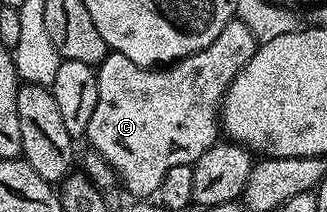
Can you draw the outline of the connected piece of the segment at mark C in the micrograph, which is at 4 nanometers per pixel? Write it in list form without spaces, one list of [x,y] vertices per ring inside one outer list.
[[[233,18],[228,25],[224,25],[220,37],[216,37],[212,45],[161,69],[141,67],[115,51],[110,51],[97,64],[96,109],[92,113],[92,121],[88,121],[85,138],[90,139],[89,146],[114,170],[117,182],[123,183],[134,194],[131,196],[153,196],[160,181],[164,181],[164,173],[168,173],[172,165],[193,165],[206,150],[219,142],[220,112],[226,86],[250,60],[256,48],[258,43],[252,37],[248,25]]]

